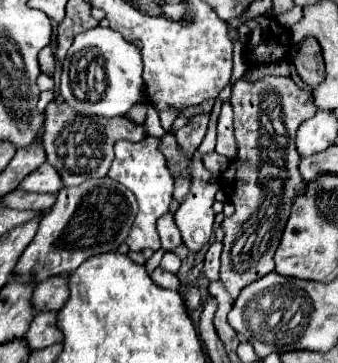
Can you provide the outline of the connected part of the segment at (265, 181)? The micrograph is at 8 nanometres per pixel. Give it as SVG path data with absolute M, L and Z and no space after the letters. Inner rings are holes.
M266 75L260 81L238 79L230 97L234 109L236 159L222 171L224 193L234 205L234 215L224 219L224 251L220 281L236 299L242 287L274 271L274 253L284 233L296 195L304 195L304 181L298 173L300 155L296 151L296 131L300 123L316 113L312 95L298 89L290 77Z

